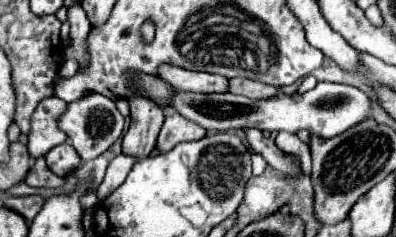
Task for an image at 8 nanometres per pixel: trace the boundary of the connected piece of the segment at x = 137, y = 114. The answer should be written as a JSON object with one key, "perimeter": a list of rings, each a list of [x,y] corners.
{"perimeter":[[[128,97],[130,101],[130,129],[122,139],[122,153],[134,157],[136,161],[148,159],[156,147],[158,131],[164,123],[164,111],[158,103],[146,97]]]}

